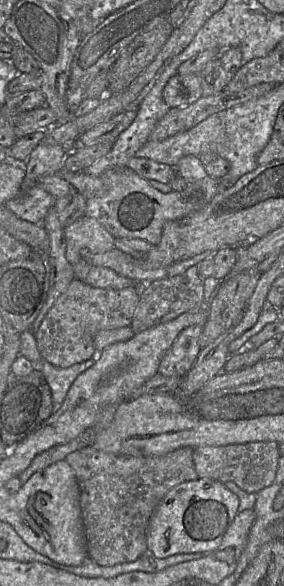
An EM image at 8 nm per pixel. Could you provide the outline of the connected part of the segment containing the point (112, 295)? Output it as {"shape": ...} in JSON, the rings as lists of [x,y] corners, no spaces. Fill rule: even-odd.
{"shape":[[[77,278],[49,310],[34,334],[42,359],[68,368],[97,356],[95,335],[106,329],[130,327],[140,300],[138,285],[124,289],[95,288]]]}

